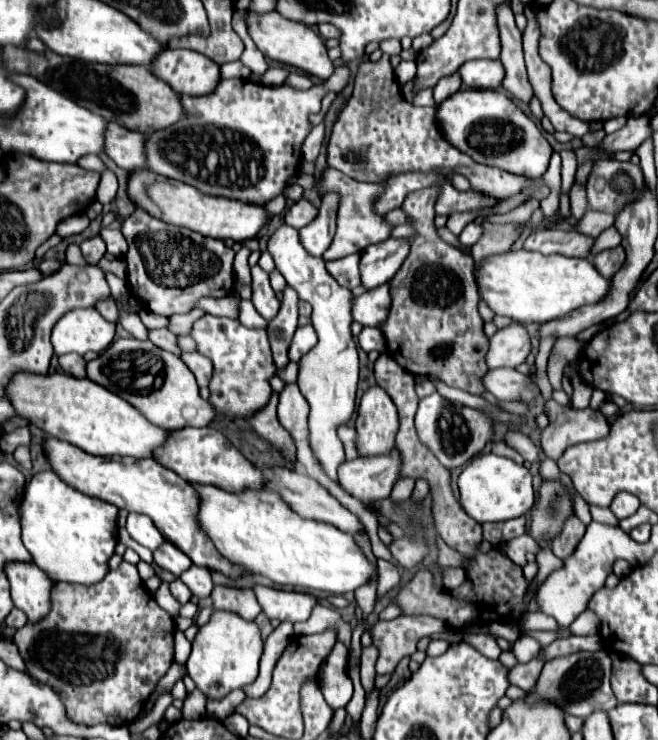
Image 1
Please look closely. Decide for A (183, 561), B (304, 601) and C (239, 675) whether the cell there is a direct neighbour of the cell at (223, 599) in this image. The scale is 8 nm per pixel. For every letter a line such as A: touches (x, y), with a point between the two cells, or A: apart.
A: apart
B: touches (257, 600)
C: touches (236, 613)

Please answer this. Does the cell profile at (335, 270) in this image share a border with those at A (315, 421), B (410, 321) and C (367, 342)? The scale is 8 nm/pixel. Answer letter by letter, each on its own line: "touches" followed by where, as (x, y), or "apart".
A: touches (335, 278)
B: apart
C: apart

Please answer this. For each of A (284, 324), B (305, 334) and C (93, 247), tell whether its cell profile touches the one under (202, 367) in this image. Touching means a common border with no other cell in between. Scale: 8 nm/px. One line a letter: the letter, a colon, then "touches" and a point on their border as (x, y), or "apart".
A: apart
B: apart
C: apart

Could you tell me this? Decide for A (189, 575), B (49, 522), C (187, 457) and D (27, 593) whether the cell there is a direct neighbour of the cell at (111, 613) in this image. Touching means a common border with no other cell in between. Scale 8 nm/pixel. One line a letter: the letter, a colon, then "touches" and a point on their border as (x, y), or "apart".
A: apart
B: touches (81, 583)
C: apart
D: touches (50, 607)

